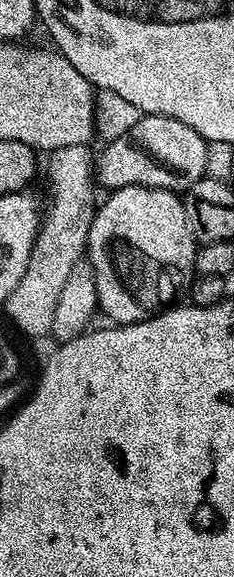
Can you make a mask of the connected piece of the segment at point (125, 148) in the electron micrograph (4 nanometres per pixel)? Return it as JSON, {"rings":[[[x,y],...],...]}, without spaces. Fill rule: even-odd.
{"rings":[[[140,114],[139,120],[131,127],[130,135],[120,139],[110,140],[103,151],[103,156],[97,159],[97,183],[100,188],[114,189],[141,185],[142,187],[160,187],[166,191],[185,193],[198,179],[207,175],[207,145],[206,139],[197,133],[197,129],[189,129],[181,121],[164,115]]]}

